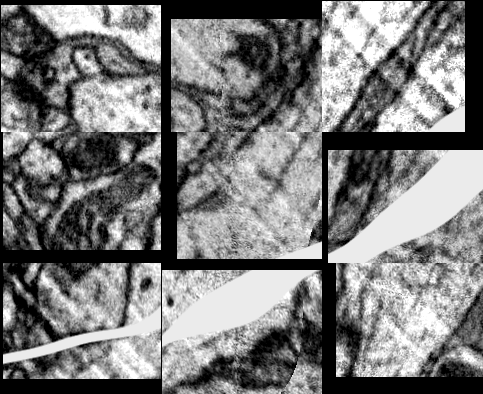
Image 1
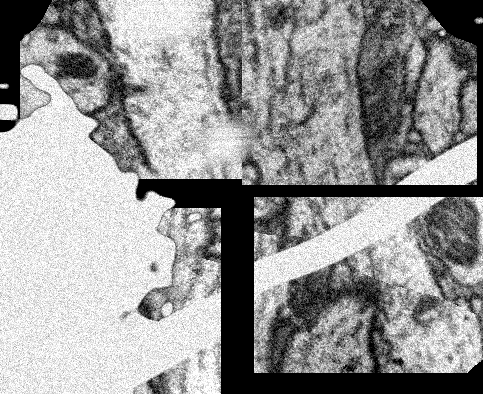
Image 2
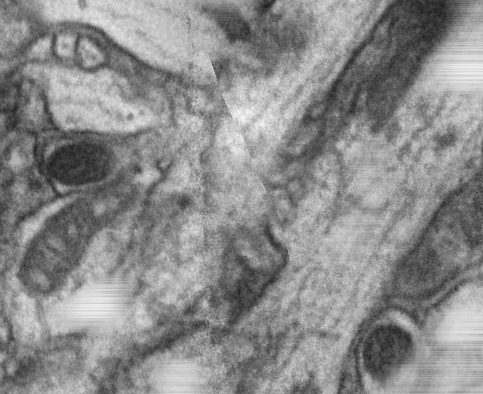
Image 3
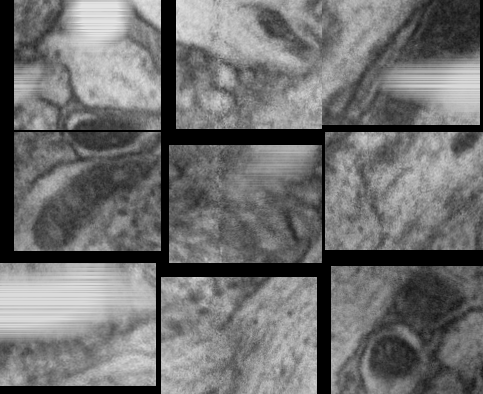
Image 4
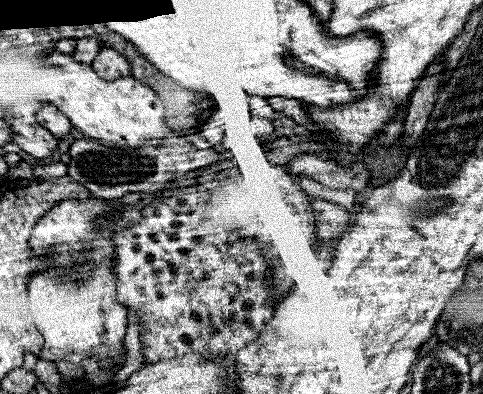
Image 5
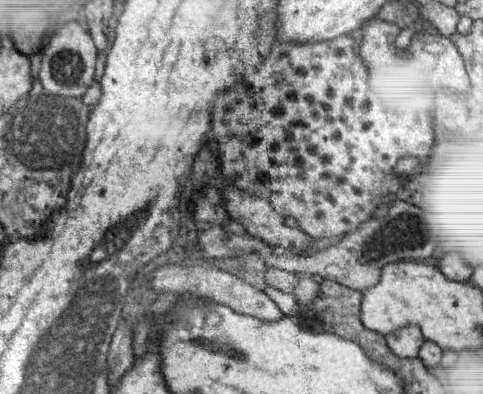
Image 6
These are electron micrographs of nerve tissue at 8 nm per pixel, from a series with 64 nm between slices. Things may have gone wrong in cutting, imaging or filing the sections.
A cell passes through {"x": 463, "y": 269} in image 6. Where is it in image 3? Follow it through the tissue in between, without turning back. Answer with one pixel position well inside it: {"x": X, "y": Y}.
{"x": 31, "y": 105}

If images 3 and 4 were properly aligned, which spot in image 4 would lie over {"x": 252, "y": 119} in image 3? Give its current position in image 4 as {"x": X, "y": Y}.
{"x": 288, "y": 120}

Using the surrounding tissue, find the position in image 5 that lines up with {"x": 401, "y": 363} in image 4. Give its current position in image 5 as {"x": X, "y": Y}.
{"x": 451, "y": 389}

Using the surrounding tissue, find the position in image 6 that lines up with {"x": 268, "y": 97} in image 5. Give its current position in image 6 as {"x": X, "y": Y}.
{"x": 274, "y": 315}

